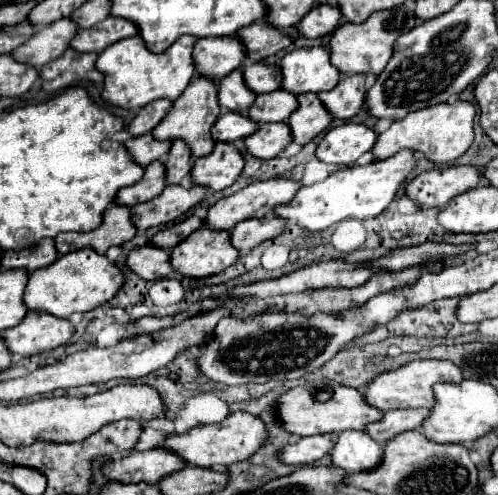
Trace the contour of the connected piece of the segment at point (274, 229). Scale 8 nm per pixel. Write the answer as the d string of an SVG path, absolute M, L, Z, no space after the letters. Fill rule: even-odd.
M275 215L273 217L263 217L263 219L247 219L239 225L233 227L231 231L231 245L247 253L255 249L259 243L279 237L279 233L285 229L285 221L279 221Z

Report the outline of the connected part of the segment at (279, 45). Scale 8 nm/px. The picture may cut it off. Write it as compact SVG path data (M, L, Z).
M255 21L253 25L247 25L245 29L239 29L235 35L251 61L263 61L269 55L275 55L281 49L287 49L291 45L291 39L285 37L279 29L267 25L265 21Z

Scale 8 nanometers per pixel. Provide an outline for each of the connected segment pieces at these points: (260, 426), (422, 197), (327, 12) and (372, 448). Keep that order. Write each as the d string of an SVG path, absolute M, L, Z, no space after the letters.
M231 413L221 423L199 425L199 427L187 431L187 433L173 435L161 447L173 449L189 465L217 467L217 465L231 465L231 463L249 459L253 453L259 451L259 447L265 445L265 441L267 441L267 427L259 417L255 417L251 413Z
M457 165L447 169L433 169L417 175L405 189L407 199L415 201L419 209L443 209L453 197L479 185L479 169Z
M315 5L307 17L303 17L297 25L299 35L309 37L309 39L317 39L323 35L329 35L335 31L337 23L341 19L339 7L337 5Z
M347 431L339 435L339 441L329 455L333 465L349 473L371 471L383 459L383 445L373 441L365 431Z

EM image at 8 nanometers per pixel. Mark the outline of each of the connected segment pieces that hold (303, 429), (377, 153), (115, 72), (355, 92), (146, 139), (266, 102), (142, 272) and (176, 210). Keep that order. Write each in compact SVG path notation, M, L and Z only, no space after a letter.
M327 379L289 389L277 401L277 415L283 427L299 437L317 435L317 433L341 433L347 429L365 429L369 423L383 419L383 411L369 405L359 389Z
M457 101L453 105L439 103L439 105L431 105L427 109L419 109L399 121L393 121L391 127L377 137L377 143L373 145L371 153L375 159L387 159L401 149L411 149L411 151L423 153L431 163L453 163L473 143L475 113L477 113L475 105L467 103L467 101Z
M139 35L109 45L103 53L99 53L95 63L95 67L105 75L101 99L129 111L137 111L157 99L175 101L183 93L185 85L191 81L195 71L195 65L191 61L193 41L197 41L197 37L179 37L175 45L171 45L167 51L159 55L151 53L143 45L143 41L139 41Z
M345 75L331 91L317 93L317 97L335 119L349 119L357 115L359 109L363 107L365 97L363 81L365 81L363 75Z
M145 133L141 137L133 137L129 141L123 143L129 151L129 155L133 157L135 163L139 163L141 167L149 165L151 161L163 161L167 157L167 149L171 147L171 143L163 143L163 141L153 141L151 133Z
M283 89L257 95L255 103L249 109L249 119L255 123L271 123L271 121L287 121L295 109L295 95Z
M151 245L129 251L125 265L145 281L173 275L173 269L169 265L169 251L155 249Z
M167 185L155 199L131 207L131 221L137 229L165 225L183 217L193 205L203 201L203 197L205 187L201 185L191 189L183 189L181 185Z

